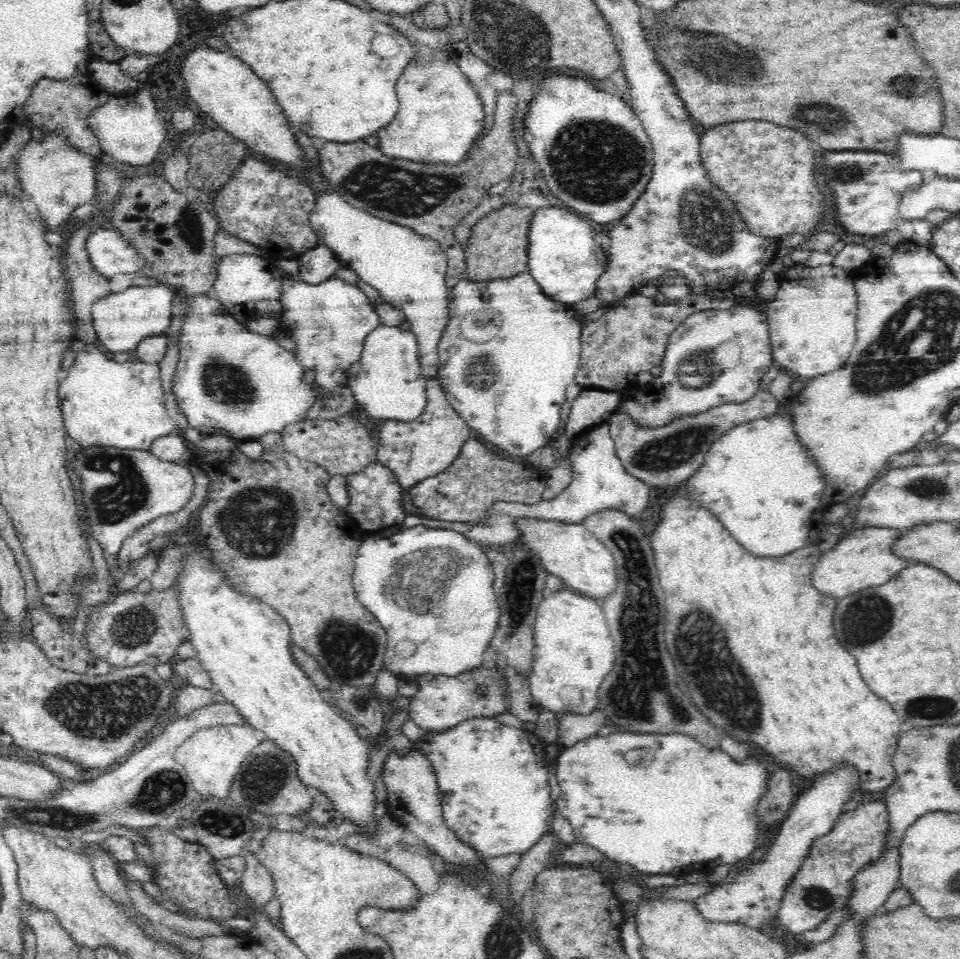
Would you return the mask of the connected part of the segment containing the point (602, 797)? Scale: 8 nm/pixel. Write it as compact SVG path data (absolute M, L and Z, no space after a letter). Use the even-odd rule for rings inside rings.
M616 732L616 734L610 734L610 736L592 735L592 738L581 740L576 746L568 748L568 750L558 758L558 772L556 773L556 777L558 779L558 785L560 785L561 793L557 800L557 805L560 813L562 813L572 825L573 833L575 834L575 842L589 844L604 854L607 859L609 858L616 862L629 864L634 870L644 872L644 874L674 874L676 876L685 877L694 872L707 873L714 870L718 864L735 864L741 858L744 859L748 857L748 854L754 852L756 848L754 842L756 842L758 833L762 829L762 826L759 824L759 802L767 793L771 778L771 775L769 772L766 772L766 770L767 769L756 760L756 758L746 758L746 760L742 760L742 762L736 762L736 760L732 760L732 756L728 756L728 754L722 752L720 748L710 750L706 748L706 746L699 744L695 737L682 733L630 734L630 732ZM648 746L656 750L656 760L654 760L655 755L651 754L652 752L646 749ZM647 759L648 765L654 760L650 768L642 763L647 762Z

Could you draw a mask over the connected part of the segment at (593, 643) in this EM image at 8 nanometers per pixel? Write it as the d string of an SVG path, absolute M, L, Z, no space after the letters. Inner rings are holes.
M565 587L557 590L555 593L547 593L545 599L538 607L534 628L536 628L534 631L534 636L536 636L536 638L534 638L534 640L536 640L536 646L533 650L532 672L529 674L529 688L531 690L532 698L534 698L534 702L538 706L549 708L552 712L555 712L557 716L568 712L580 715L594 712L594 706L596 706L596 696L598 696L600 684L602 684L602 680L604 680L604 677L608 674L608 672L612 670L615 660L615 642L613 641L609 626L607 625L601 601L584 595L578 595Z

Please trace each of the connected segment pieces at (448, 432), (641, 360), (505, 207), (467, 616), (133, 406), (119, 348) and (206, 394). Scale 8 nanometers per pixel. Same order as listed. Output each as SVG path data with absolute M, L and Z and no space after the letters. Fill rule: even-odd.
M437 377L427 379L426 392L427 406L422 415L410 422L386 419L379 432L378 460L396 475L404 489L409 489L429 476L439 475L452 466L470 436L471 428L448 403Z
M693 294L676 301L659 304L655 298L636 295L625 297L616 308L610 308L597 320L588 323L581 331L581 356L575 383L580 387L598 388L604 391L627 393L637 382L641 372L648 372L652 367L661 366L666 347L672 334L691 314L720 306L733 308L736 300L728 297L710 297Z
M506 203L492 209L474 226L465 247L468 269L465 276L472 281L511 278L528 271L527 250L531 222L536 210L515 203Z
M414 526L402 528L400 532L389 536L372 537L370 535L359 546L358 558L355 560L354 588L358 600L368 608L387 632L387 651L384 664L399 678L414 679L426 673L456 676L470 668L482 664L488 658L488 645L493 640L500 622L500 605L494 588L495 572L484 547L476 545L469 538L454 530L442 528L428 528L428 526ZM444 554L448 558L456 558L462 566L456 568L456 576L452 577L452 568L444 562ZM406 598L422 598L426 602L426 610L416 612L406 608ZM402 640L410 640L416 646L412 656L400 658L396 653L396 646Z
M96 343L85 345L75 356L72 366L68 368L68 376L59 382L59 397L67 434L78 441L80 447L97 444L150 451L156 438L178 432L176 423L166 409L159 361L144 362L137 356L130 357L125 362L117 362L100 351Z
M158 283L156 286L128 287L123 292L111 293L104 300L98 300L92 310L98 344L111 354L128 352L136 349L142 340L164 334L170 327L174 296L174 287Z
M214 295L190 297L190 301L180 336L179 361L172 378L172 393L189 426L206 436L226 435L241 442L244 438L258 440L268 432L282 434L286 426L306 420L311 409L320 402L322 393L312 384L302 382L304 368L296 352L284 350L270 336L248 332Z

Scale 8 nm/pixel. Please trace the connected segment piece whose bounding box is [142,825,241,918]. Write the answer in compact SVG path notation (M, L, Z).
M159 826L156 828L152 828L147 831L142 831L143 833L147 833L149 836L149 847L154 850L154 856L156 858L157 862L157 879L158 879L158 886L164 890L167 890L170 893L169 898L166 897L166 899L173 900L176 902L176 904L180 904L182 908L188 908L190 910L191 914L197 914L198 918L208 918L208 916L212 916L212 918L230 918L231 916L239 916L241 913L239 910L237 910L236 905L232 904L230 902L230 898L228 898L227 894L227 885L222 882L222 878L218 875L218 871L216 871L216 865L215 863L215 858L207 851L207 848L200 845L200 843L192 844L188 843L188 841L182 840L170 833L170 831L165 828L165 826Z

